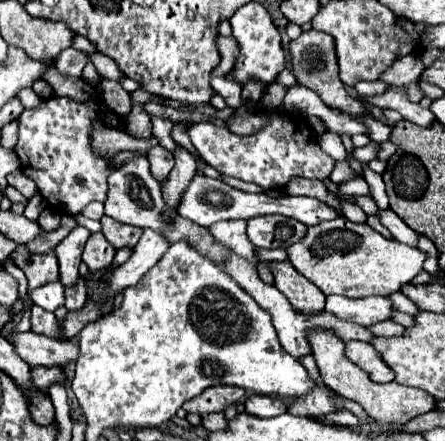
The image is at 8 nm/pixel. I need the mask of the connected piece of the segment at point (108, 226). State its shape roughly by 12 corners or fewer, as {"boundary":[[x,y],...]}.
{"boundary":[[100,218],[102,234],[114,248],[134,246],[142,228]]}

